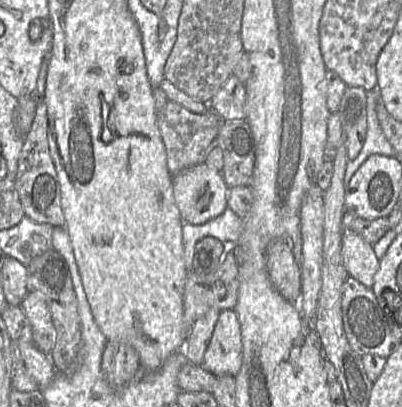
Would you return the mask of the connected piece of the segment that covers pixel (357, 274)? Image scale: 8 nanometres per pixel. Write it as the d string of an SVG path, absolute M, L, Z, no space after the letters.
M342 230L341 255L348 275L371 288L380 267L373 245L351 230Z

